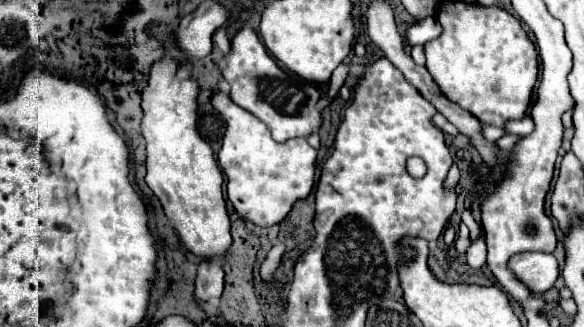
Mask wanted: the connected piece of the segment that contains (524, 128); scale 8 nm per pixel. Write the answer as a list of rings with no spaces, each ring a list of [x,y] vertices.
[[[526,114],[522,120],[511,120],[506,122],[504,130],[506,134],[516,134],[525,136],[530,134],[534,129],[534,123],[529,114]]]

